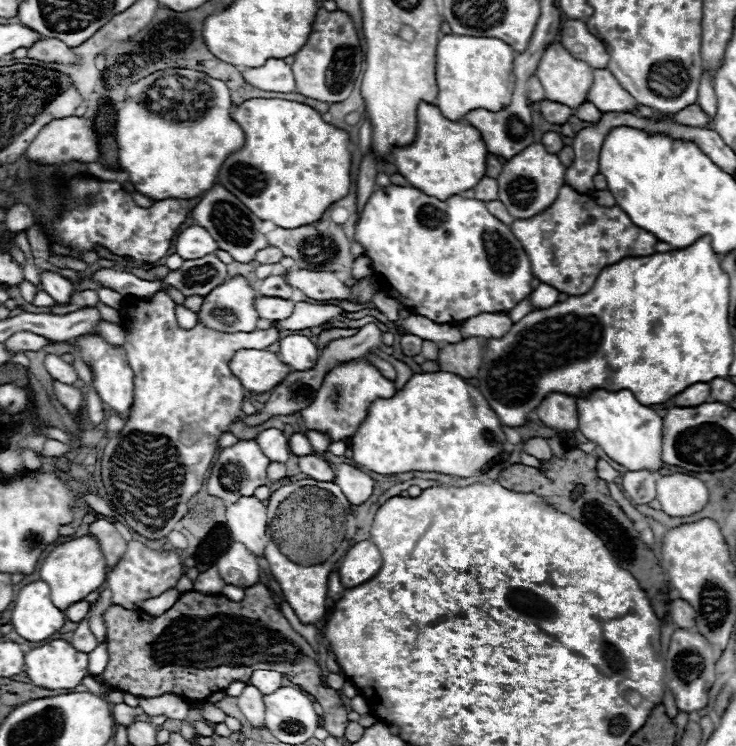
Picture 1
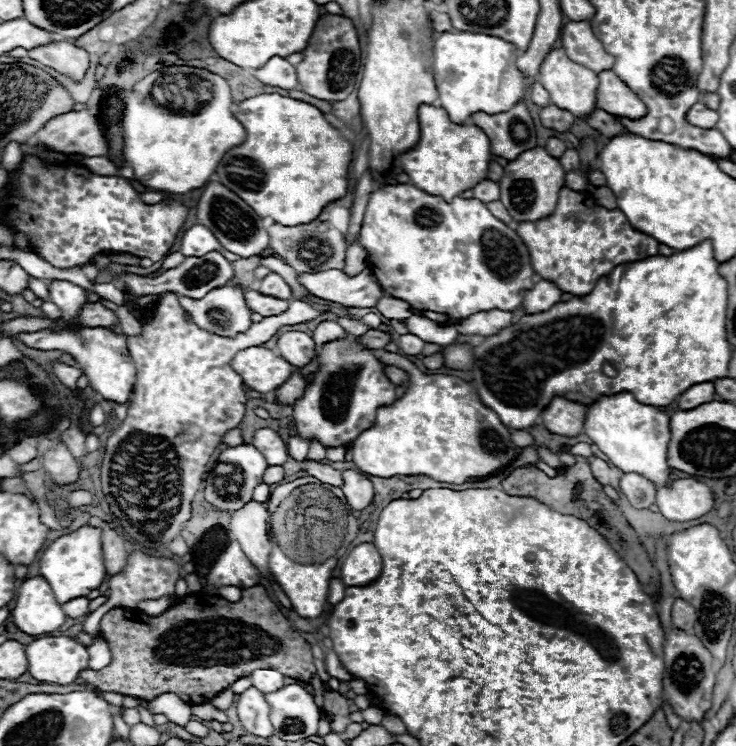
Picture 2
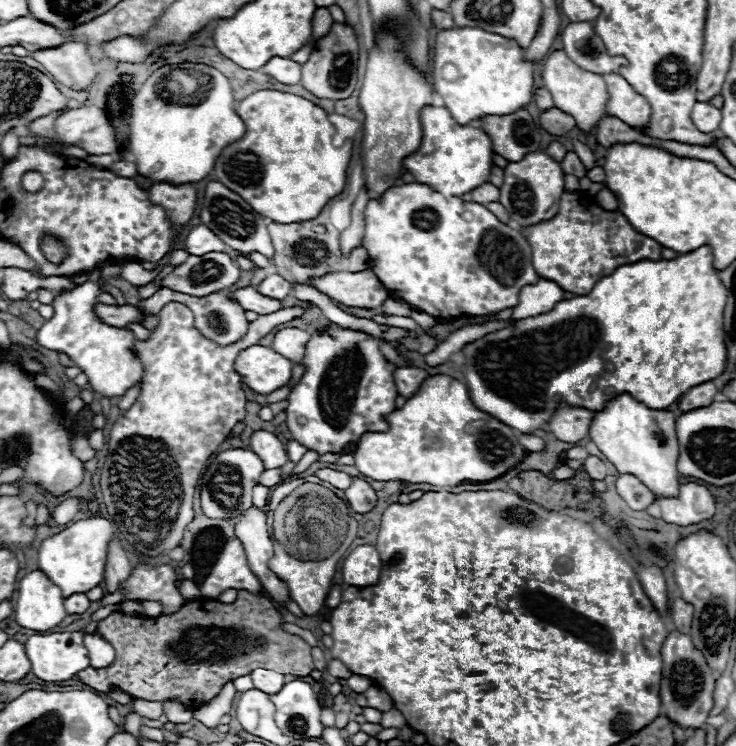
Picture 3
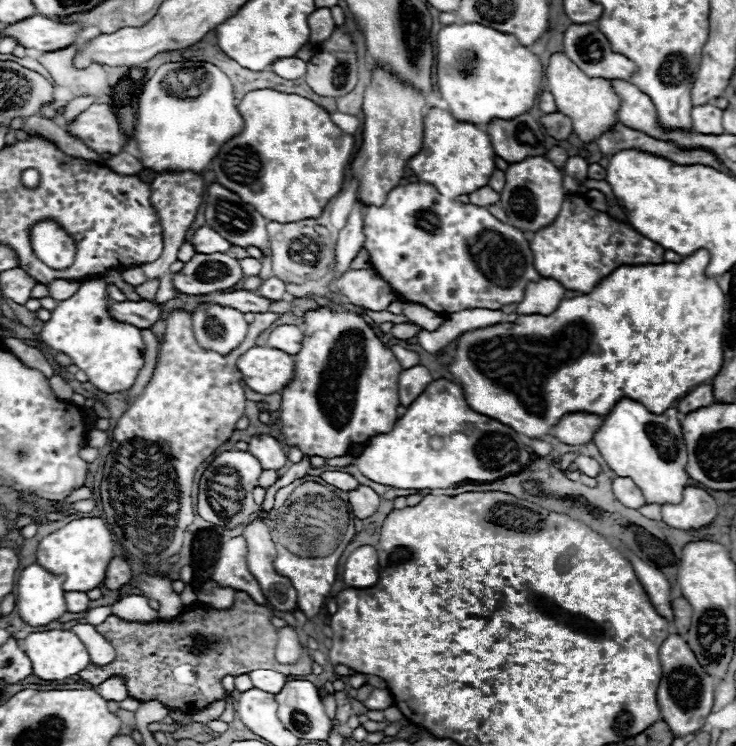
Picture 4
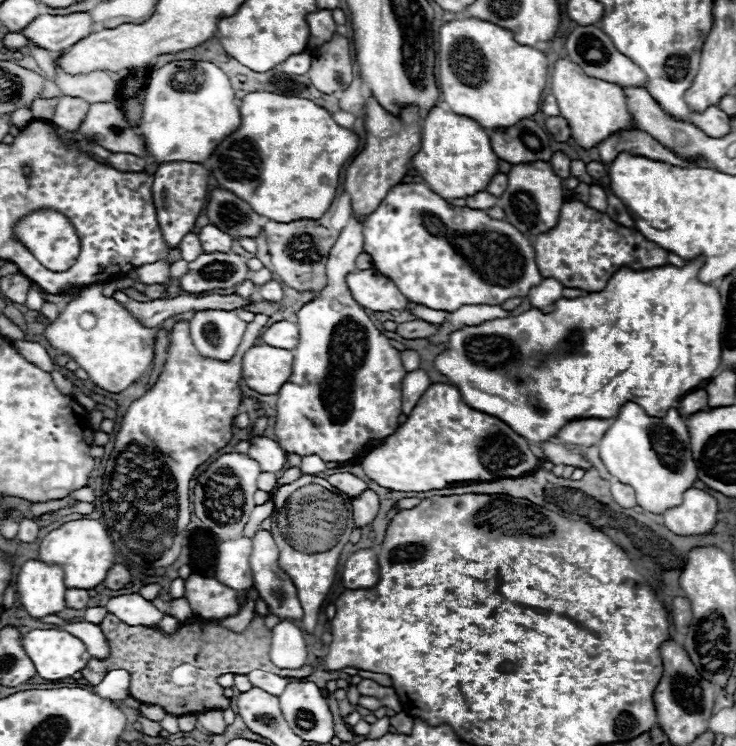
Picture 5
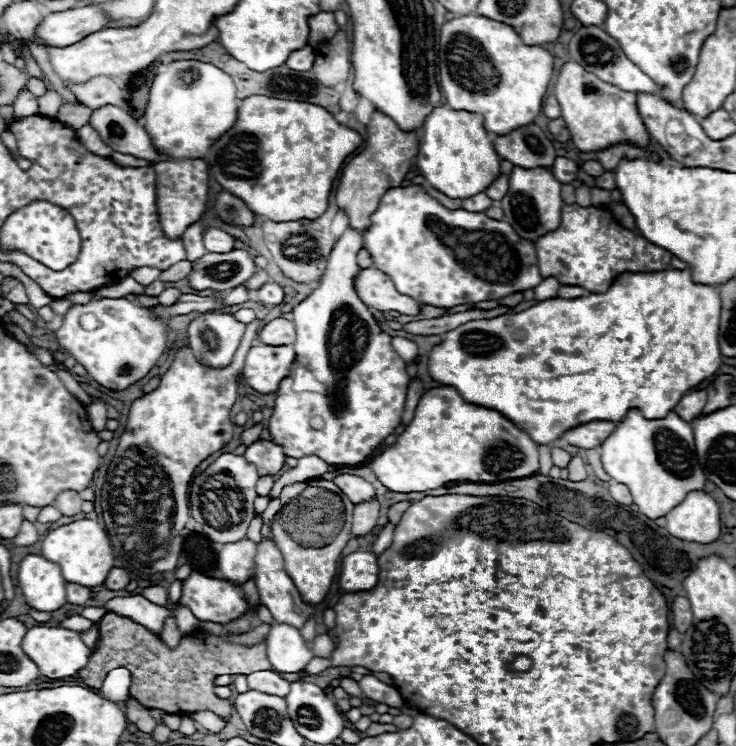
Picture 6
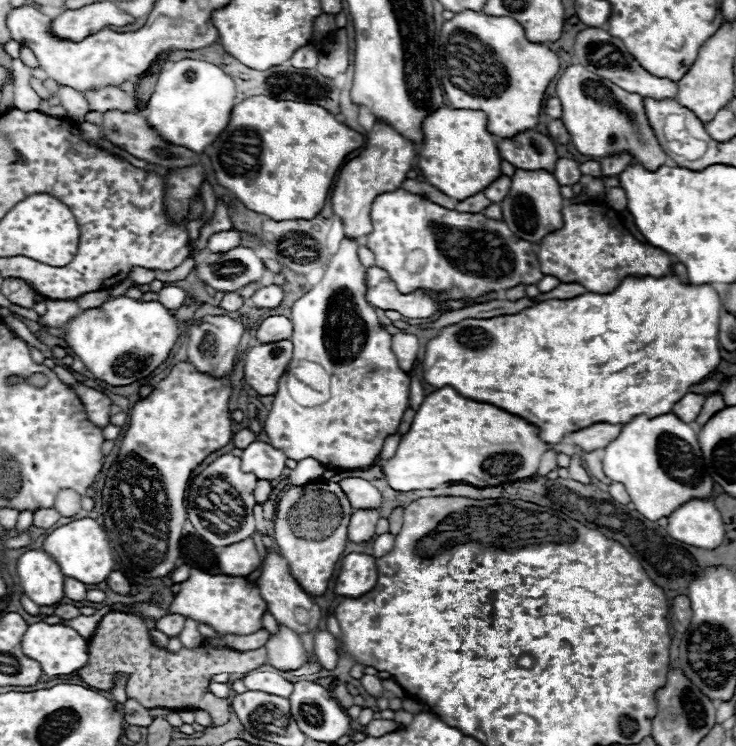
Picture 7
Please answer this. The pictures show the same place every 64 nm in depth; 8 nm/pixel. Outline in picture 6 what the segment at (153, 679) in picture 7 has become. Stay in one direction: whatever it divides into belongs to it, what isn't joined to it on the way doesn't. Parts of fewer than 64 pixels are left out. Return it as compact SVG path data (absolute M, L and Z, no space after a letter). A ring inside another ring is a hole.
M108 612L100 620L98 628L100 646L90 656L86 668L80 670L82 680L92 688L100 688L112 668L124 666L132 674L130 698L138 700L146 708L160 708L166 714L212 710L222 718L228 718L232 712L232 702L222 700L214 694L214 678L220 674L250 674L254 670L274 670L266 656L266 640L254 646L240 646L226 642L222 636L196 630L192 636L184 636L176 648L170 648L158 634L114 612Z

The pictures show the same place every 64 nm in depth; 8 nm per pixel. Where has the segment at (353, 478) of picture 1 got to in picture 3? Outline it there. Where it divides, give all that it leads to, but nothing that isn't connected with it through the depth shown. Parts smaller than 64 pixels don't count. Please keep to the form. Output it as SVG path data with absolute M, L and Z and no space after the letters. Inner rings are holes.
M352 476L352 484L344 490L344 494L346 494L346 500L348 500L350 508L358 514L364 514L364 512L372 510L376 506L376 500L378 500L372 486L366 480L356 478L356 476Z

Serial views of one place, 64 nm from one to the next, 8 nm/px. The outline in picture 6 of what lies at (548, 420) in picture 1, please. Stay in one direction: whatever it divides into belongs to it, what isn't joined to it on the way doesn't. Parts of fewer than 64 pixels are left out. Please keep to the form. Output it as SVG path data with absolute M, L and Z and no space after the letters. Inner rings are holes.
M594 420L594 422L586 422L586 424L580 424L576 428L570 428L568 432L562 434L562 438L576 446L576 448L596 448L600 446L608 436L610 432L614 430L614 422L606 422L606 420Z

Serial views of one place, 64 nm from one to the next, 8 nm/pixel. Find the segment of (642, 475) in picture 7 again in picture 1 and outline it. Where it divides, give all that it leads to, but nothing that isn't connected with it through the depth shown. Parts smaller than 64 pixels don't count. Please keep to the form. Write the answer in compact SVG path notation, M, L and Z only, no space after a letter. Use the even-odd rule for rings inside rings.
M604 388L592 390L584 398L576 398L578 430L592 442L596 442L612 460L628 470L652 470L662 466L662 418L656 410L640 404L630 390L610 392Z

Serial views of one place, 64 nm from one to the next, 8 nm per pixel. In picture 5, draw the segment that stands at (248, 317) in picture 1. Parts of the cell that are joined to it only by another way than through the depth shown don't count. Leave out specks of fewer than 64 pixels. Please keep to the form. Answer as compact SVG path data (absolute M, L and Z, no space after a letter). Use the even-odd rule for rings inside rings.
M170 162L158 166L154 174L154 186L152 186L152 200L154 208L158 212L158 222L162 228L164 242L168 248L178 248L182 238L192 230L196 218L206 202L208 192L208 172L202 164L190 164L190 162ZM166 260L138 266L136 272L140 276L140 282L144 284L162 284L164 288L170 284L170 264ZM200 310L190 320L190 336L194 346L202 356L212 356L218 360L230 360L236 348L242 342L242 336L246 332L246 322L238 318L236 310Z

